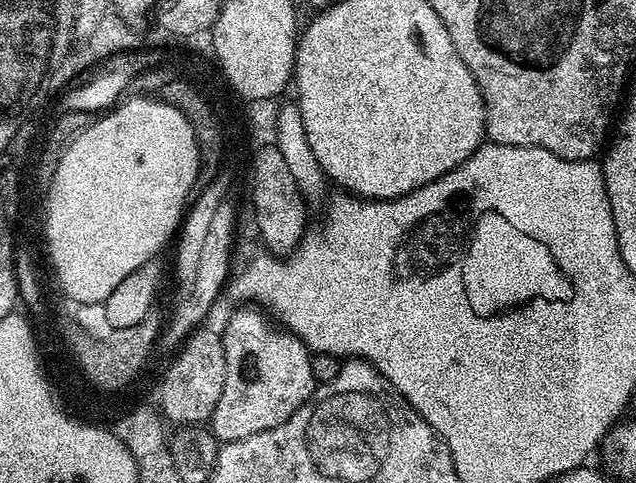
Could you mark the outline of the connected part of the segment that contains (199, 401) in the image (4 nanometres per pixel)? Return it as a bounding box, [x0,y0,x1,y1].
[164,329,225,429]

